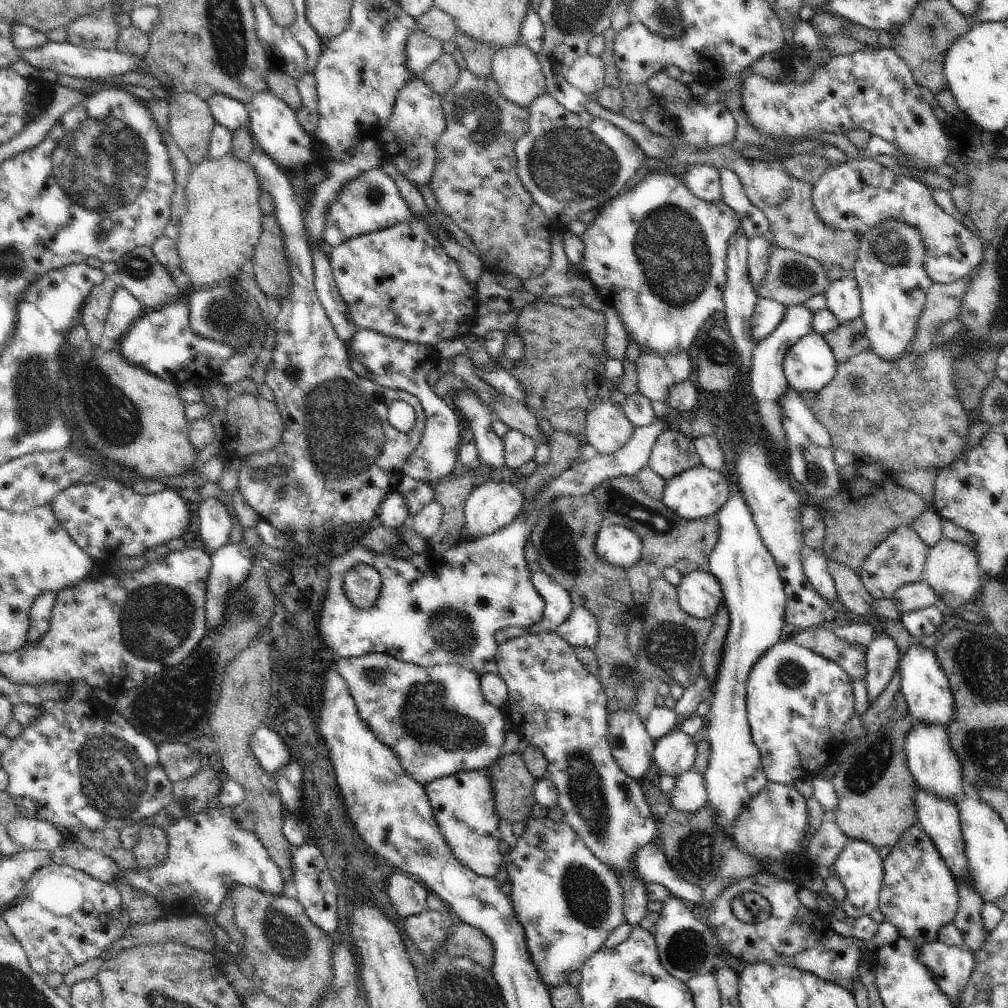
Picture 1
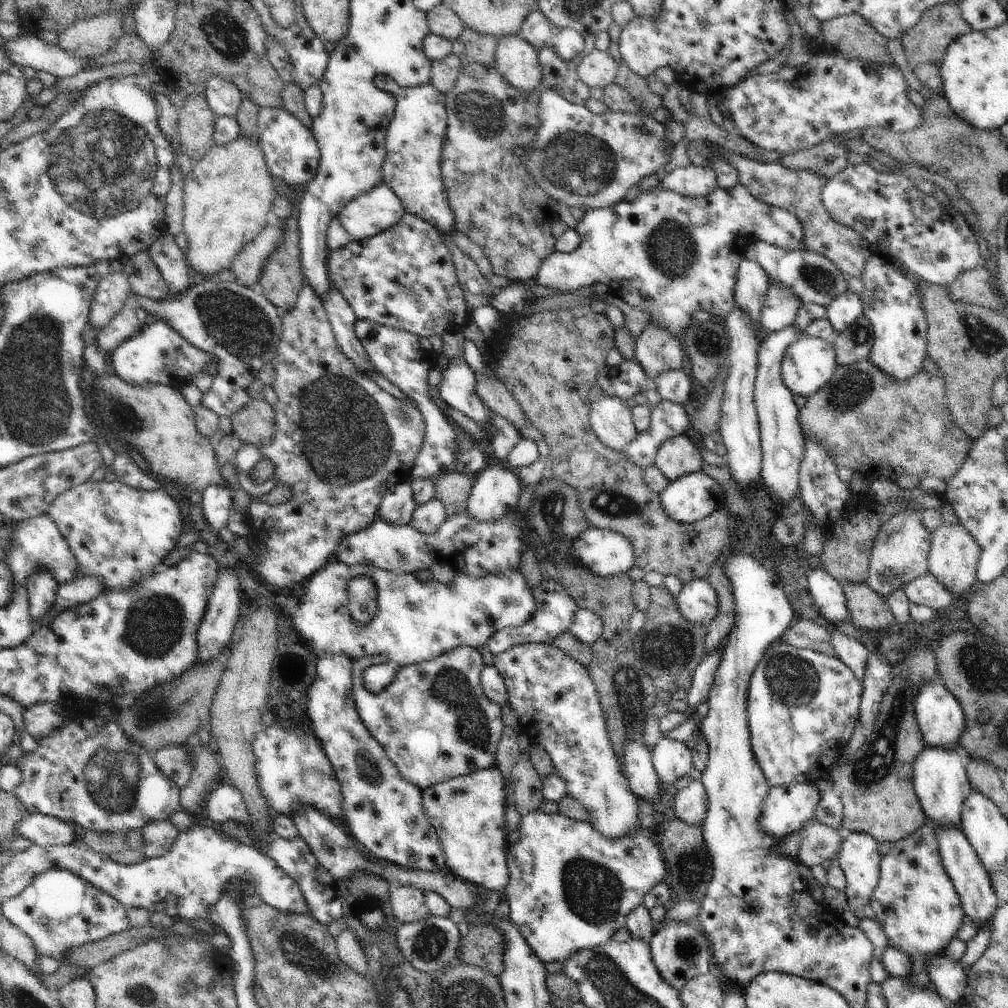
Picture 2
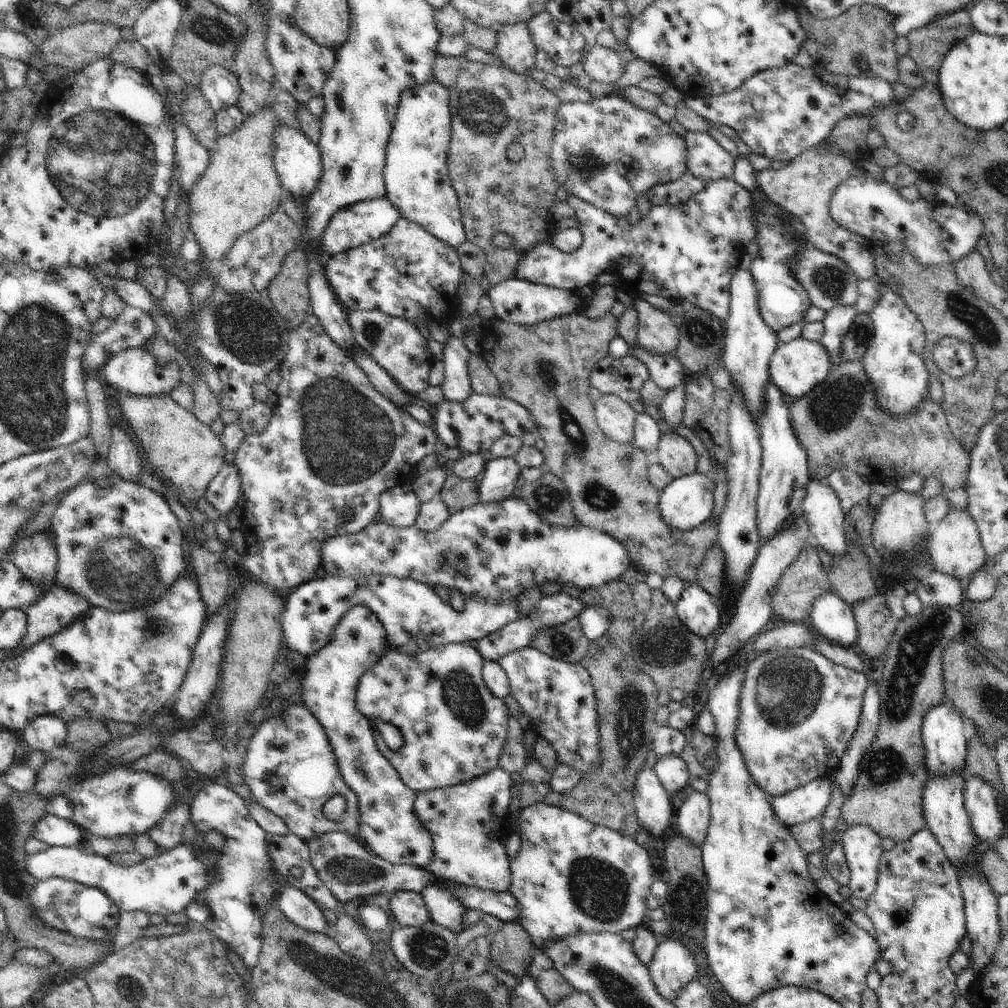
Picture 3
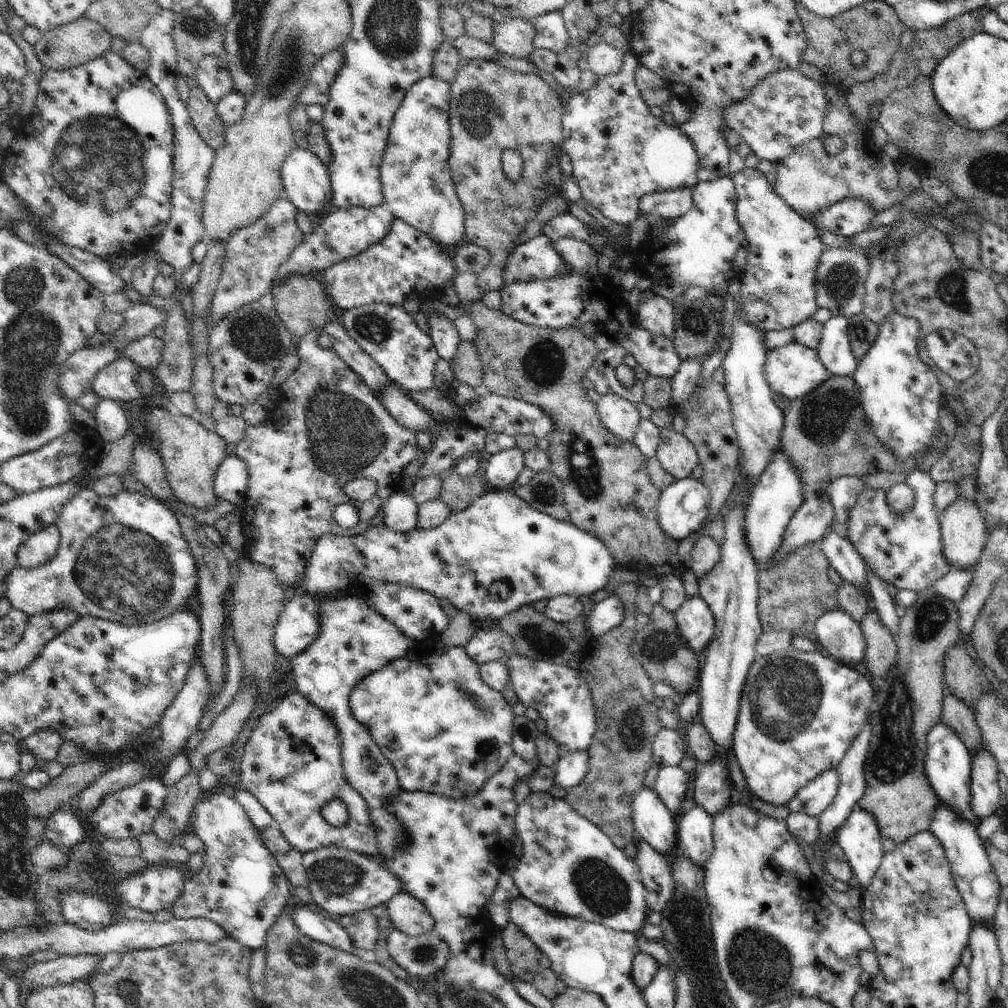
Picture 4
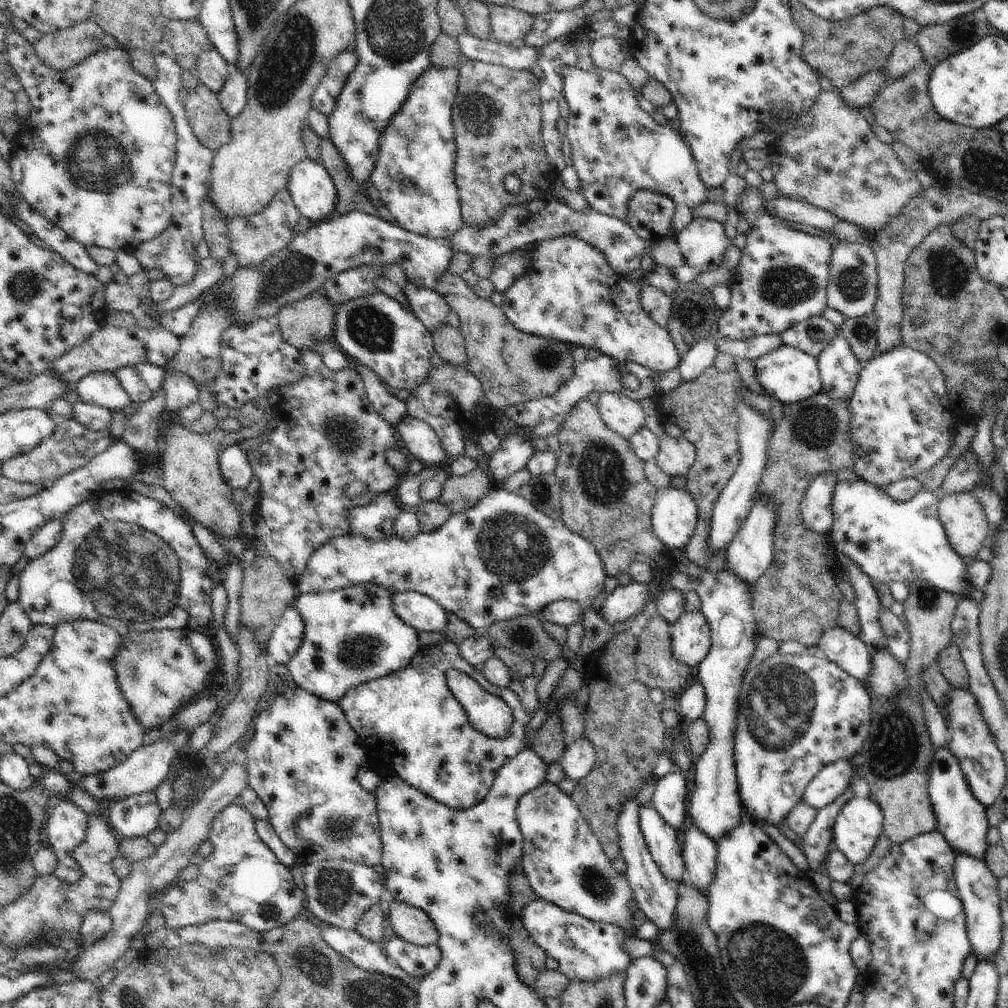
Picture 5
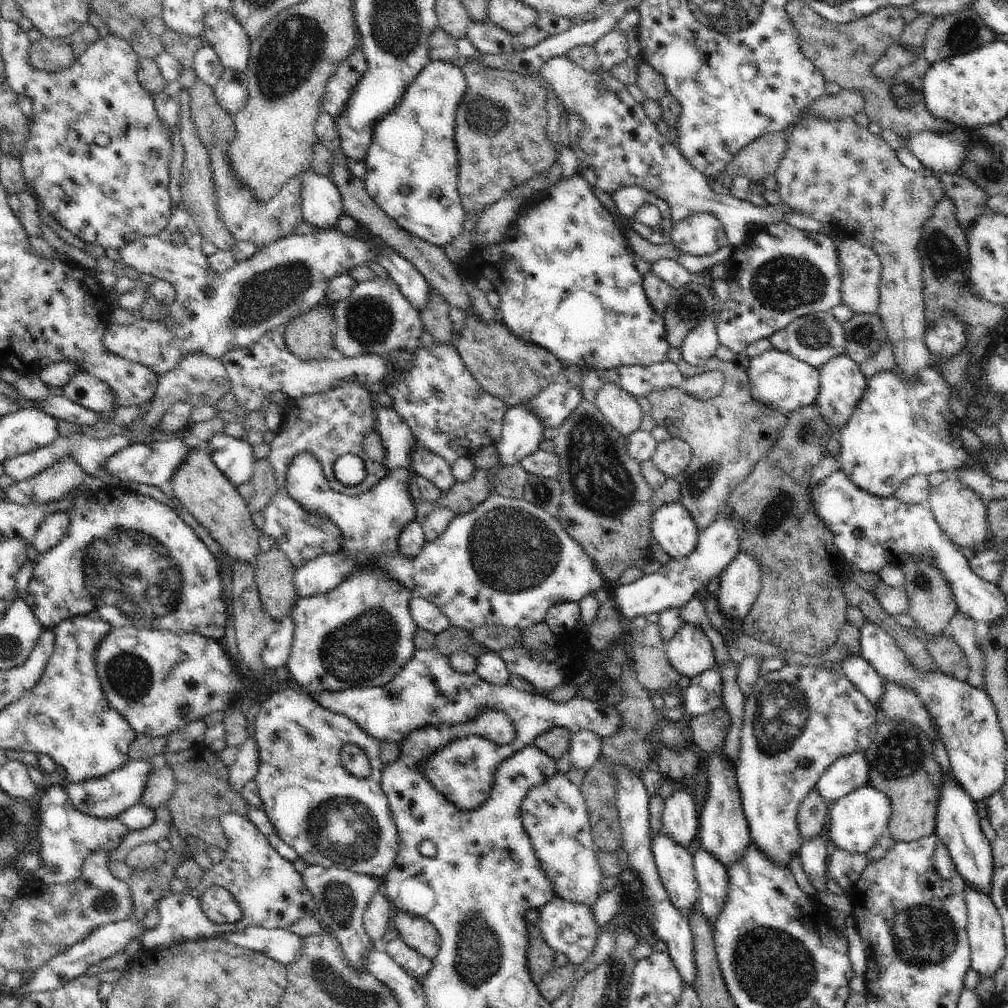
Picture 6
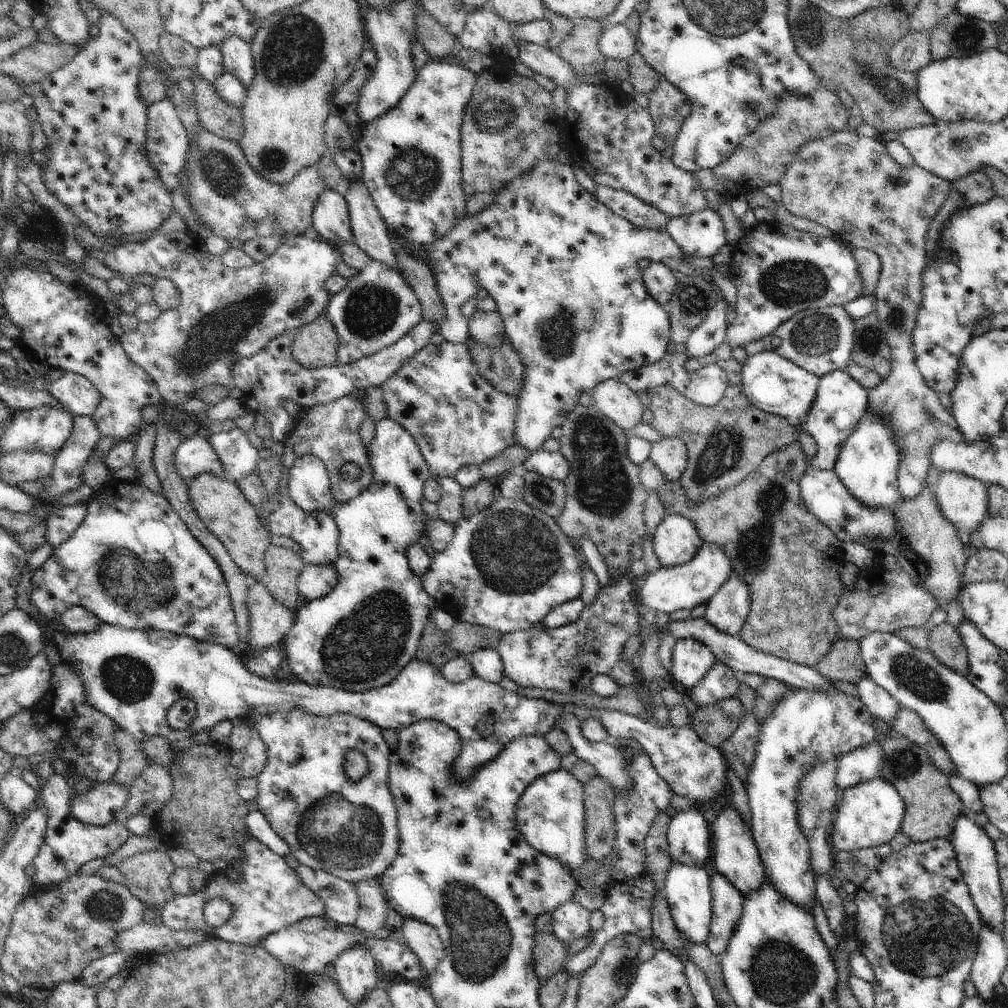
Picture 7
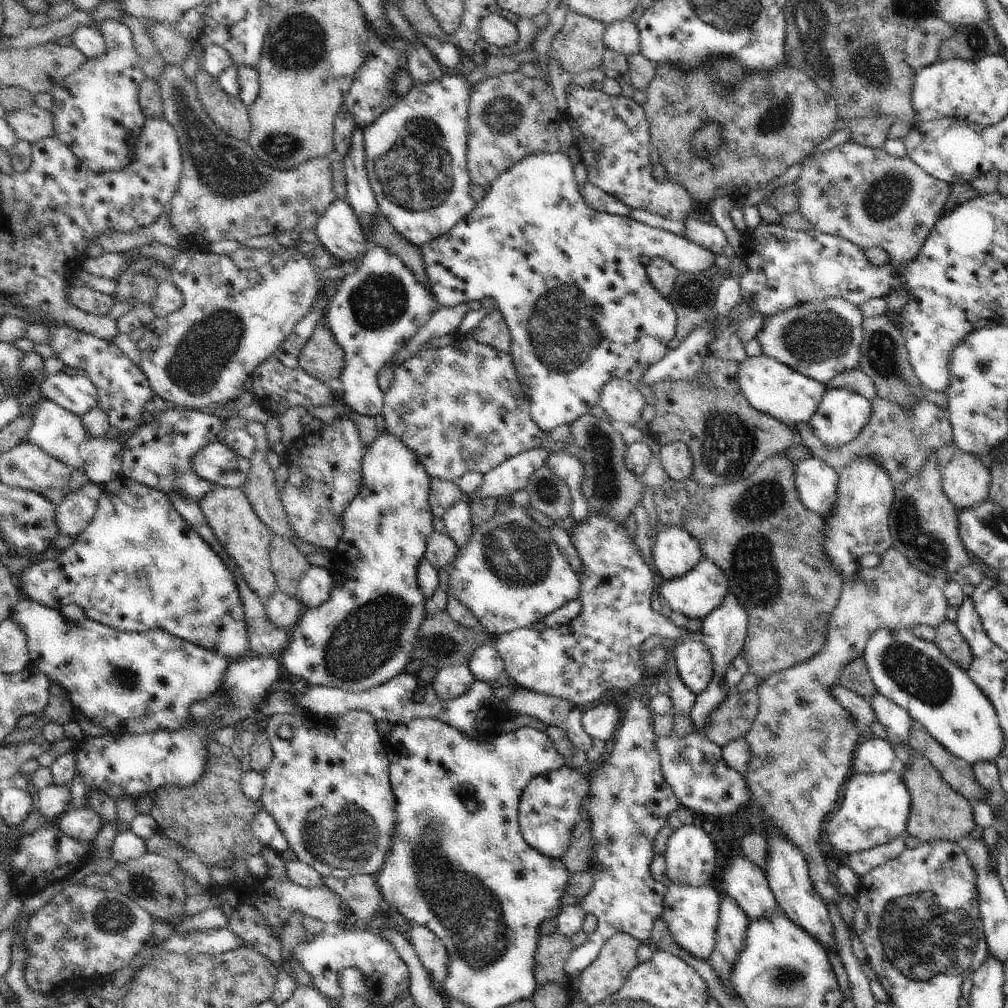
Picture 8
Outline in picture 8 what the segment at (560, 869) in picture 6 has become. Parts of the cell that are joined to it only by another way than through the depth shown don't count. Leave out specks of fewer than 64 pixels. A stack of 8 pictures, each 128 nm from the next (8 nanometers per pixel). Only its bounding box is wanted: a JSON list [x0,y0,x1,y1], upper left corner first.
[518,763,590,859]

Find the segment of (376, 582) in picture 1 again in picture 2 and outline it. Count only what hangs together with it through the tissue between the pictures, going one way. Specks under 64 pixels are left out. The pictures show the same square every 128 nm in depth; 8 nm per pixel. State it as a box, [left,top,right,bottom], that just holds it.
[348,576,377,624]

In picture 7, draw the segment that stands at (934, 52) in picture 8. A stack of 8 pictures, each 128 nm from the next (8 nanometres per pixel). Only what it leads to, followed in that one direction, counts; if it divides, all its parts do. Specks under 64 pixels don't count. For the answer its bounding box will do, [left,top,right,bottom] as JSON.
[889,30,933,73]

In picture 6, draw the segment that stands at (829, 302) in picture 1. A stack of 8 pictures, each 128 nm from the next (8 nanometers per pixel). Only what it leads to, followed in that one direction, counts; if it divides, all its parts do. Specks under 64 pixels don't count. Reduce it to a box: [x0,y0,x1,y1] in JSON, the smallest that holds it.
[814,352,867,438]

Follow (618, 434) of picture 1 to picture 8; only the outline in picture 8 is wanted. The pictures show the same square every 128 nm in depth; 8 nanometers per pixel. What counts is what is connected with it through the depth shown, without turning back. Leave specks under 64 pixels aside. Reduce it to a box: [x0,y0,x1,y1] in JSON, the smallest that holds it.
[597,379,645,425]

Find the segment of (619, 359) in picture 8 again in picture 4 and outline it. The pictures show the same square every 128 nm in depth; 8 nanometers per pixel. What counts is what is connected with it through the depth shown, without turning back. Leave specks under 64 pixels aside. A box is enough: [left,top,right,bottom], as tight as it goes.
[484,237,682,491]

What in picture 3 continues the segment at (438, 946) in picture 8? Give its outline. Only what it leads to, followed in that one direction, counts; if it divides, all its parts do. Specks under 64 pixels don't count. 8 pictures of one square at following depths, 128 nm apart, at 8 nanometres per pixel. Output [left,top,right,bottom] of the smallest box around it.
[389,892,431,928]

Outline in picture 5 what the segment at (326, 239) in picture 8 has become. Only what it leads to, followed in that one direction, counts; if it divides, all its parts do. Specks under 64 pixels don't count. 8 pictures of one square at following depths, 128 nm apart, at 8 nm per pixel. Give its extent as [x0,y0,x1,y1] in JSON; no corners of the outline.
[287,157,339,224]

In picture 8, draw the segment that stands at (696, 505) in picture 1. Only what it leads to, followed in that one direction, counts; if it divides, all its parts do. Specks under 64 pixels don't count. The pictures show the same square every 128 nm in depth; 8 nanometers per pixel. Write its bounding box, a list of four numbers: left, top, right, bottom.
[652,526,703,579]

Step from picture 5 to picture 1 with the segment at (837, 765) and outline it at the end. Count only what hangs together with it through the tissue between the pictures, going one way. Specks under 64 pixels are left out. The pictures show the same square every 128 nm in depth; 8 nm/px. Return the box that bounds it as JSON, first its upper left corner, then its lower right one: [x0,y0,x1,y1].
[732,781,816,882]

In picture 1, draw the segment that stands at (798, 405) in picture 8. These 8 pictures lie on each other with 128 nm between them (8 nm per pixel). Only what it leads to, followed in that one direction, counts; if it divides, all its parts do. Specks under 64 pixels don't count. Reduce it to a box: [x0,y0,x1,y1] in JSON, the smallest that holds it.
[783,331,838,393]

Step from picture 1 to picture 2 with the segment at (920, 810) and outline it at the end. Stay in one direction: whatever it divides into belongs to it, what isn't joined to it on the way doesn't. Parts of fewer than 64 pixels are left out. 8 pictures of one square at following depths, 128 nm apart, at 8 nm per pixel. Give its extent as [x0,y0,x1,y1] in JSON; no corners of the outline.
[934,828,998,930]

